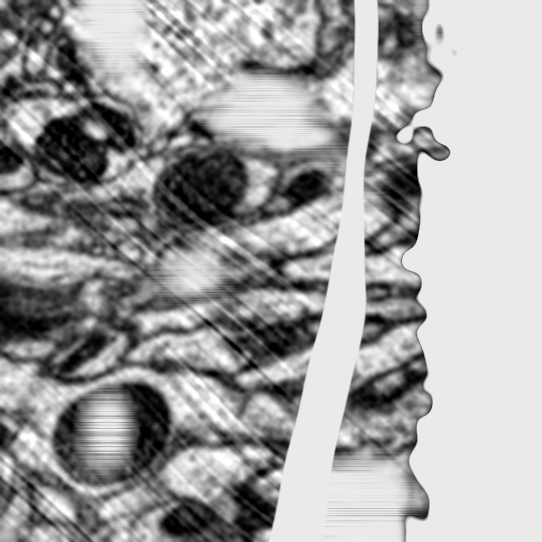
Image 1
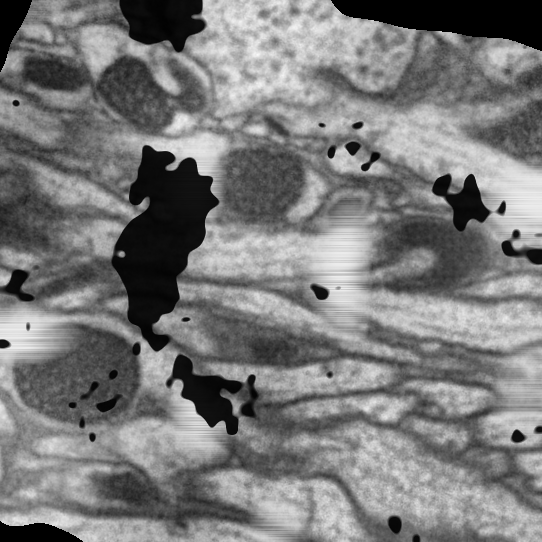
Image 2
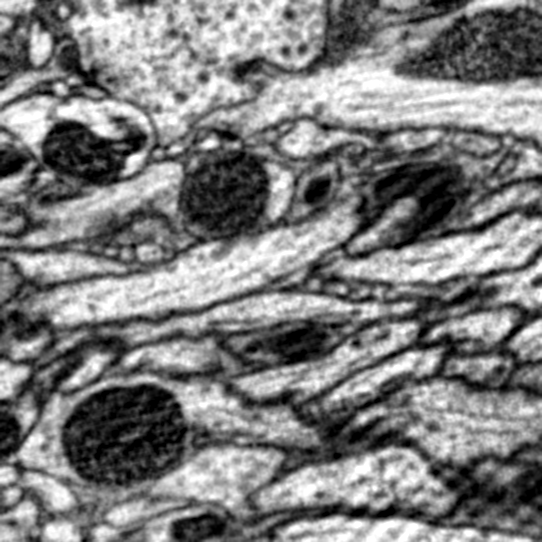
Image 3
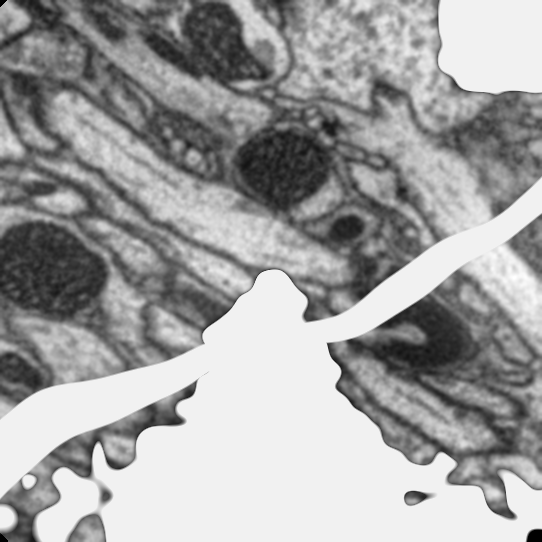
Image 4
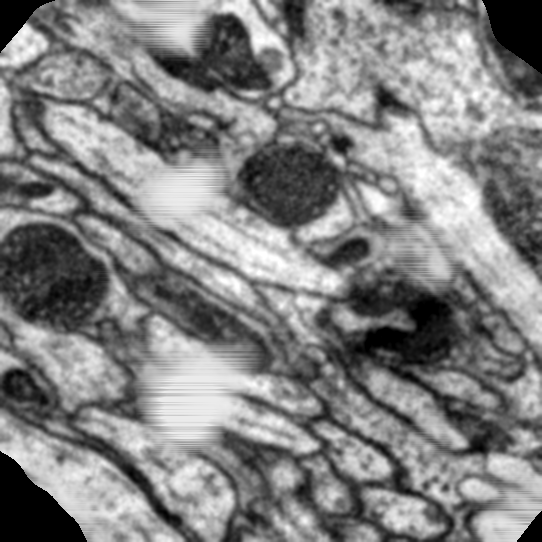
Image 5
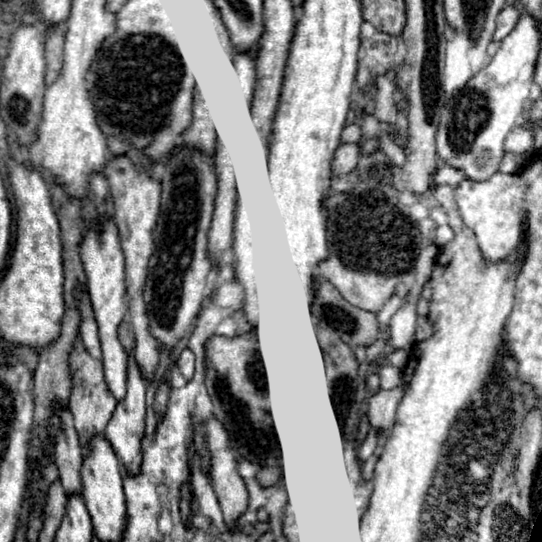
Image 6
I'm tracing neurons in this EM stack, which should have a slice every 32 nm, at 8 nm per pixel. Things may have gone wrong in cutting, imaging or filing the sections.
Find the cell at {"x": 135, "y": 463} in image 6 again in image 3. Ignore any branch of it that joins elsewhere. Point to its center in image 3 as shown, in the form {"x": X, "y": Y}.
{"x": 481, "y": 331}

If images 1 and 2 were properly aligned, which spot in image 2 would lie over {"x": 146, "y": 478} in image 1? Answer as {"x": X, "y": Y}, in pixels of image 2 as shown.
{"x": 103, "y": 431}

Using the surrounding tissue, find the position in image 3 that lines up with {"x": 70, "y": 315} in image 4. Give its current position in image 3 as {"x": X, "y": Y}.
{"x": 180, "y": 451}

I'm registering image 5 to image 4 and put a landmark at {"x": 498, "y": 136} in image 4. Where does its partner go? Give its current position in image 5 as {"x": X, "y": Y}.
{"x": 509, "y": 157}

